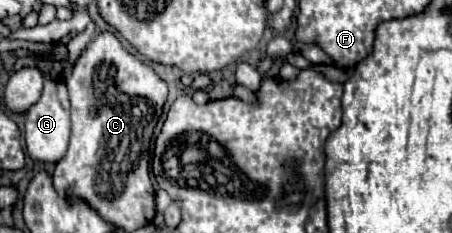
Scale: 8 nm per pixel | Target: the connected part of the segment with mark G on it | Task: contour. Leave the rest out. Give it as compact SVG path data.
M44 75L42 95L40 95L38 103L34 103L26 111L24 139L26 139L28 155L34 161L56 163L58 159L62 159L62 155L66 153L66 147L68 147L68 139L70 139L70 101L68 101L68 89L66 89L64 79L54 79L50 75Z

